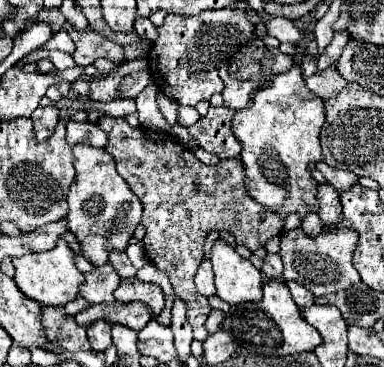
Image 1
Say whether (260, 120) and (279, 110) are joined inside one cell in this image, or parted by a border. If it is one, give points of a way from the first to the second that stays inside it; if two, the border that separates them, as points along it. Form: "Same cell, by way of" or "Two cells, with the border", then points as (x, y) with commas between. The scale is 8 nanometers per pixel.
Same cell, by way of (269, 115)

